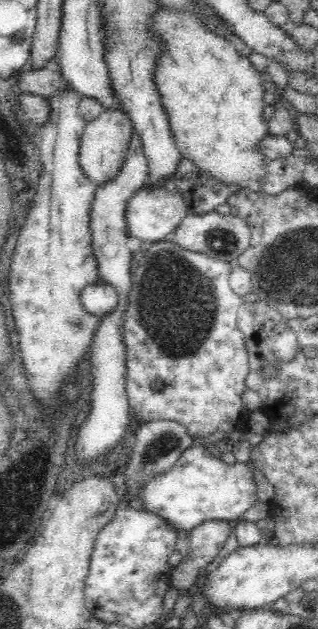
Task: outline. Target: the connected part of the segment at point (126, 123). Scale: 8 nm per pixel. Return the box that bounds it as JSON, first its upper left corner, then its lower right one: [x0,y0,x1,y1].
[78,106,134,184]

